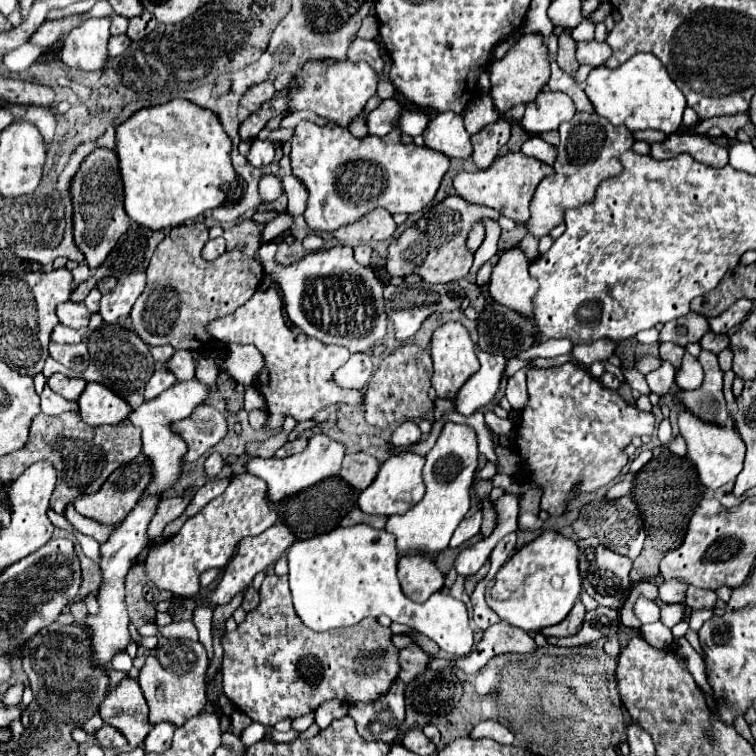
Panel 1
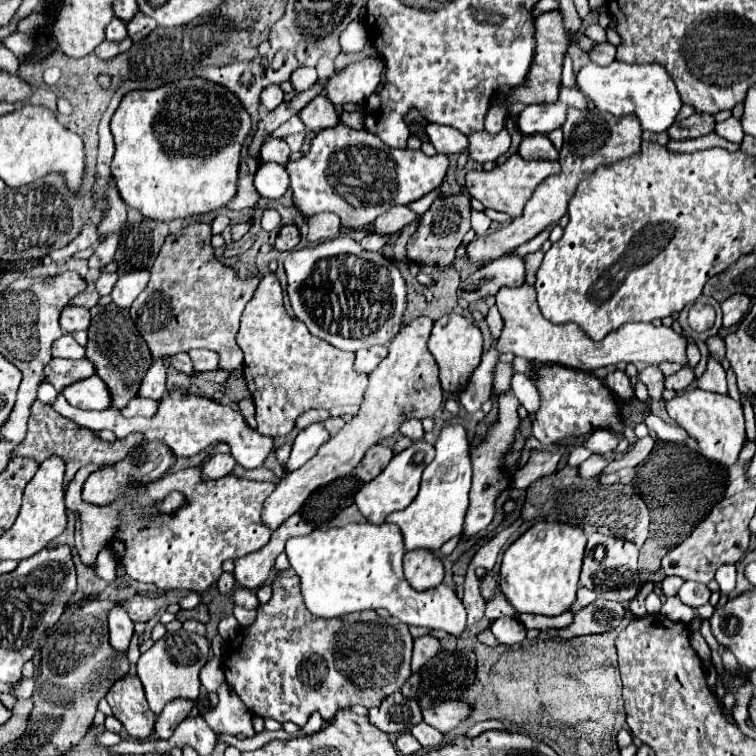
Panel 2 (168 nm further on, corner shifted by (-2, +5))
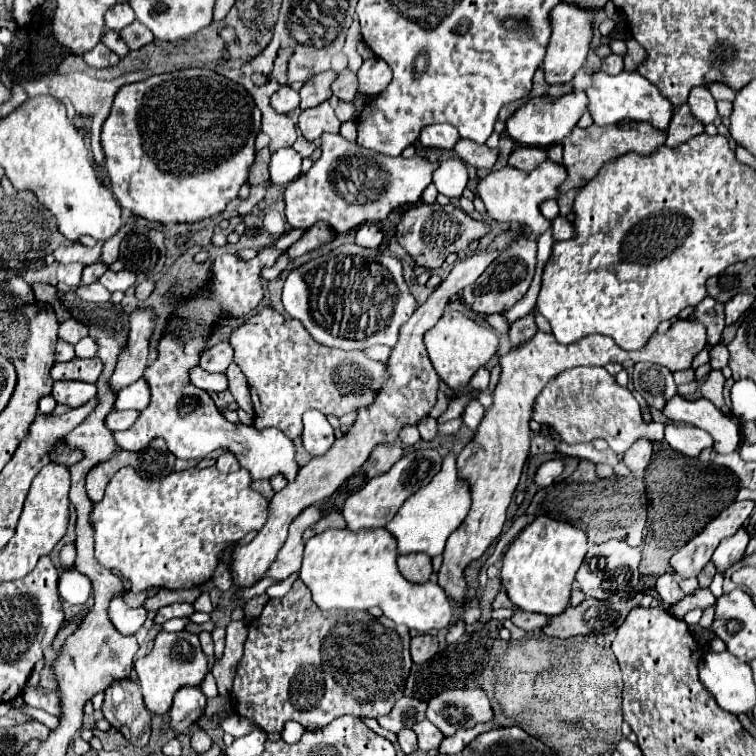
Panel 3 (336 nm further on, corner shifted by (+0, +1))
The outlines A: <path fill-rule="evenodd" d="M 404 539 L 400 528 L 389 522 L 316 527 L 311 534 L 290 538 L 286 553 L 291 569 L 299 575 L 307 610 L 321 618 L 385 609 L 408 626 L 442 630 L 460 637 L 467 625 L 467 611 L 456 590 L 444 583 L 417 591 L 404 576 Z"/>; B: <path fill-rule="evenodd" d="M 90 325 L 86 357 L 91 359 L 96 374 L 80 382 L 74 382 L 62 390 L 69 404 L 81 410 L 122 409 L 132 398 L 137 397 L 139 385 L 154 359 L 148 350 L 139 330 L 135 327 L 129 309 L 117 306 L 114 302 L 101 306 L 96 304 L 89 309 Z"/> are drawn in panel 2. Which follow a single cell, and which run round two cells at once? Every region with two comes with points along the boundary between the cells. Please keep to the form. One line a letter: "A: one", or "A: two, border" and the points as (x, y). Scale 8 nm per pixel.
A: one
B: two, border (96, 373), (108, 390), (109, 405), (111, 407)

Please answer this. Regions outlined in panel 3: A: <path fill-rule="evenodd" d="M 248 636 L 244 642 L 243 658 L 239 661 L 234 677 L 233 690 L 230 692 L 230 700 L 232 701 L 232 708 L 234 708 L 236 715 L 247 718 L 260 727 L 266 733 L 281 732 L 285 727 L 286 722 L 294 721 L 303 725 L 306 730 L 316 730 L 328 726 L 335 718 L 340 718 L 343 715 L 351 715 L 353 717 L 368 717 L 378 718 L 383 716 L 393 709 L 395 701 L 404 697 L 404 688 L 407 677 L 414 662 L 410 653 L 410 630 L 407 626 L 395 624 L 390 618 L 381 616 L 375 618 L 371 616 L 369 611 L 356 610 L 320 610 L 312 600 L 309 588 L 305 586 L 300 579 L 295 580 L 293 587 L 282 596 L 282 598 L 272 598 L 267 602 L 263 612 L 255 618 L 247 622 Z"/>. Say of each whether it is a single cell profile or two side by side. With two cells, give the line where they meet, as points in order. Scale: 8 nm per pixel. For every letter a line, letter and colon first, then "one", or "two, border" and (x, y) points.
A: one

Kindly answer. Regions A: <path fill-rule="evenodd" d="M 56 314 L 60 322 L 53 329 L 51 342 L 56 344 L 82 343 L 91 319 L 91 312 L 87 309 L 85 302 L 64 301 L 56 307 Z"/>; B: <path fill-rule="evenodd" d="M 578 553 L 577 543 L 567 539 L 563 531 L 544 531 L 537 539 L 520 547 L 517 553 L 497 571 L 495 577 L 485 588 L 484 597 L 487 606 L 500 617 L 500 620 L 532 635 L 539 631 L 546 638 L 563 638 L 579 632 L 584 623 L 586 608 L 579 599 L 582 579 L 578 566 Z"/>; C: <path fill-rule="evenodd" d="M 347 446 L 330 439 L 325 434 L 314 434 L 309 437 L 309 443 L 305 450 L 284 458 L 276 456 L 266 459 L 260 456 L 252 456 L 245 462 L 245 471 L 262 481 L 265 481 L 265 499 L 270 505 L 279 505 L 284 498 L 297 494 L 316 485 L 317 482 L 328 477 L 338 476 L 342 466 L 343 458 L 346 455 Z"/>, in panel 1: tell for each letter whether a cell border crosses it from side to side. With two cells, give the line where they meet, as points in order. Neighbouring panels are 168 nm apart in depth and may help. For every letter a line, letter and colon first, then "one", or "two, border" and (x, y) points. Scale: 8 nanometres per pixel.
A: two, border (60, 323), (72, 327), (84, 330)
B: two, border (578, 598), (565, 618), (539, 631)
C: one

